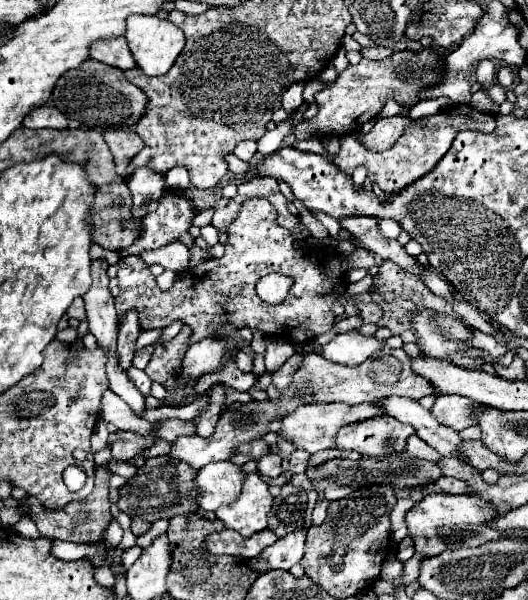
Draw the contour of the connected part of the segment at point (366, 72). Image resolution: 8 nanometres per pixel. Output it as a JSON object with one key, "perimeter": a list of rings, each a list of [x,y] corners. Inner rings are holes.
{"perimeter":[[[427,47],[419,53],[399,51],[381,61],[363,59],[357,65],[349,65],[331,85],[315,93],[315,103],[319,111],[311,121],[297,125],[297,139],[305,139],[311,133],[321,133],[325,137],[341,137],[345,133],[355,133],[361,129],[363,123],[371,121],[381,111],[387,99],[395,99],[401,107],[415,105],[415,89],[423,89],[423,85],[431,85],[431,81],[439,77],[441,61],[443,55],[437,55],[431,47]]]}

